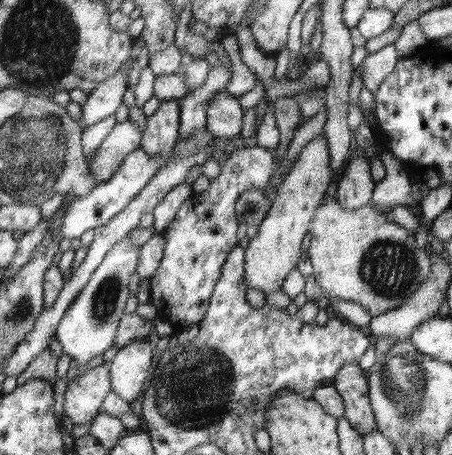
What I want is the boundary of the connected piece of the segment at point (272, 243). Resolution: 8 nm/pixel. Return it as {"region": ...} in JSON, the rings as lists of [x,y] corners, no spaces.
{"region":[[[323,131],[301,149],[289,173],[271,197],[272,203],[267,217],[249,241],[246,264],[247,288],[260,290],[265,295],[281,290],[285,278],[289,276],[289,272],[295,270],[301,258],[303,236],[309,230],[309,222],[313,222],[314,213],[320,207],[331,177],[334,175],[330,169],[330,149]]]}

